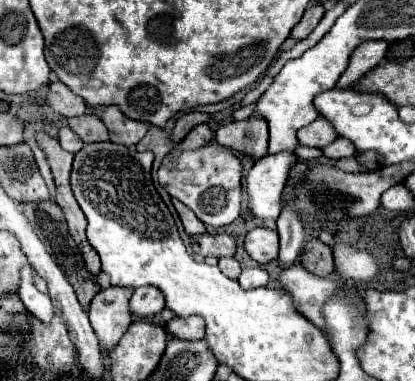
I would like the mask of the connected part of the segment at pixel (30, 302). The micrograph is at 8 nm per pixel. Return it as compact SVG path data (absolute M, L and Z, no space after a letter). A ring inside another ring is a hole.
M26 266L22 270L22 282L20 282L20 300L24 302L24 308L36 316L38 320L48 322L54 316L54 308L48 294L38 292L38 288L32 284L32 268Z

